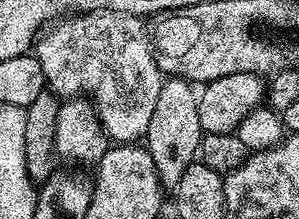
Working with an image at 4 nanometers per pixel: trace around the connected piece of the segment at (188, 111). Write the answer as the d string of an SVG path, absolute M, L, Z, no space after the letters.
M168 78L161 83L158 106L154 106L154 118L150 118L146 147L150 158L154 158L160 186L165 190L175 190L182 174L186 174L188 167L197 159L202 137L197 95L197 89L187 80Z

